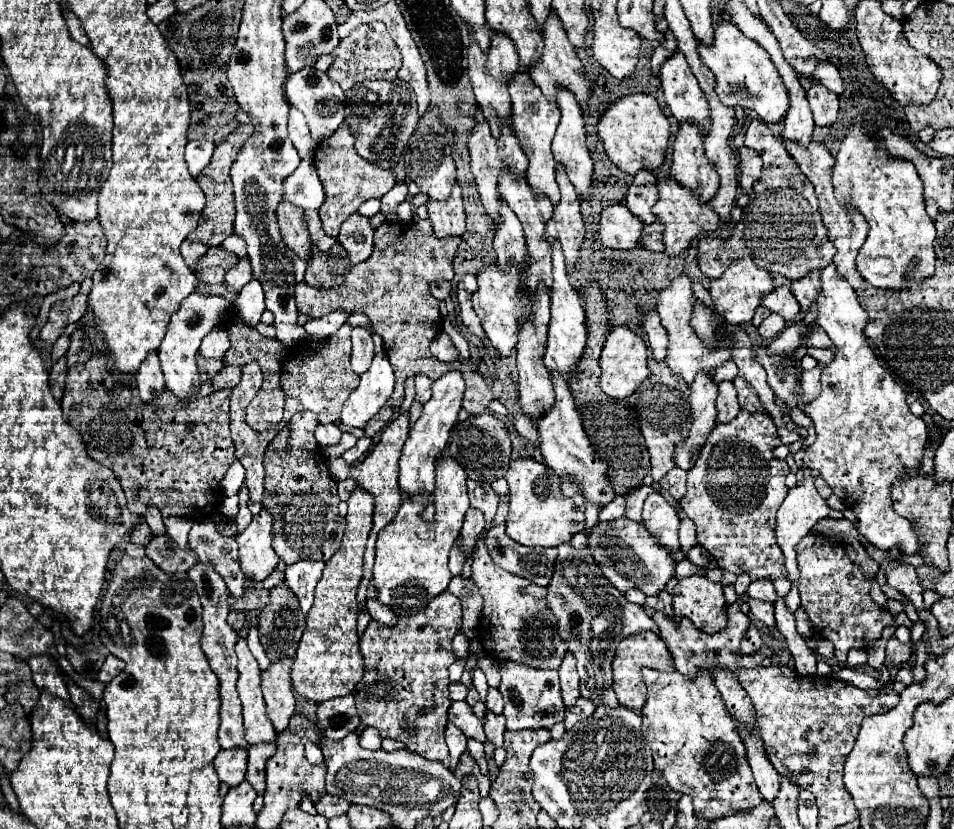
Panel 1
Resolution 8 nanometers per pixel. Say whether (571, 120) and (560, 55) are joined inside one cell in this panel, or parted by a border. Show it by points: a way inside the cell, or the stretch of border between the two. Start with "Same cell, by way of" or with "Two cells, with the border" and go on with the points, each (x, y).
Two cells, with the border (555, 101), (556, 86), (565, 86), (573, 92), (577, 103), (584, 110)

